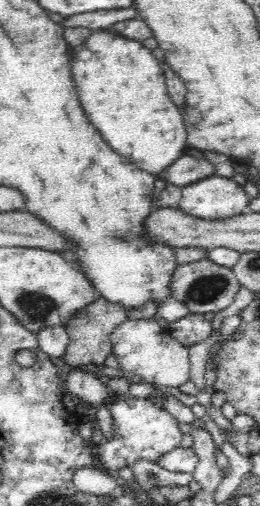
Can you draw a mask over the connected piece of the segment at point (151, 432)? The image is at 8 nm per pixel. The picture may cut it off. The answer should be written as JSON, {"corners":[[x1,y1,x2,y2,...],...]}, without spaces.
{"corners":[[117,395,115,399,109,401,108,410,110,410,110,434,104,434,102,436,102,442,98,442,96,445,91,445,92,452,94,454,95,467,111,475,112,472,118,474,120,470,126,470,126,468,133,468,136,462,151,462,160,464,160,462,170,453,172,450,179,448,182,432,180,430,180,424,176,421,176,418,172,416,166,410,160,410,156,405,152,404,146,398,131,397,130,395]]}

